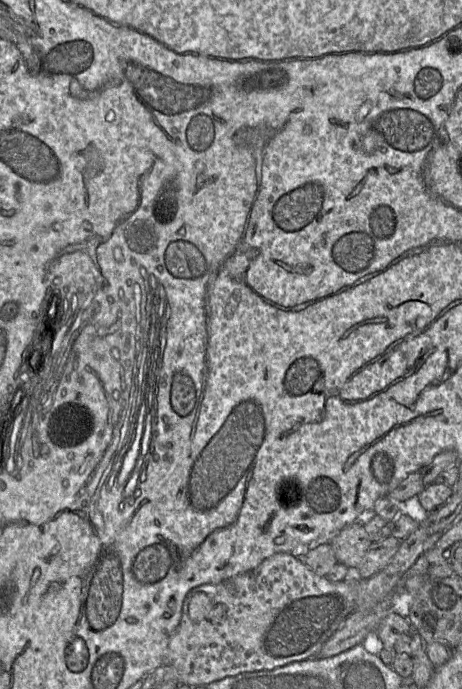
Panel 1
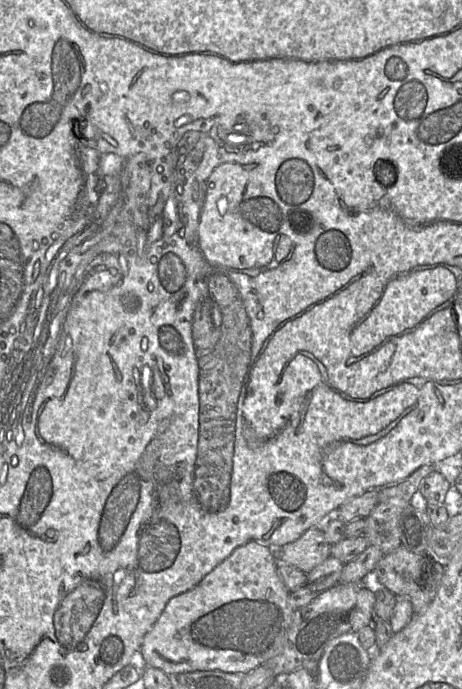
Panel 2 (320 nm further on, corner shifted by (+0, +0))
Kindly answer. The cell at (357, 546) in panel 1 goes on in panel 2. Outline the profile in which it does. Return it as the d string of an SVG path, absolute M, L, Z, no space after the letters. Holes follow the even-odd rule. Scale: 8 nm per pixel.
M312 527L297 540L282 546L276 552L278 563L286 563L307 573L331 556L331 544L326 540L321 527Z

